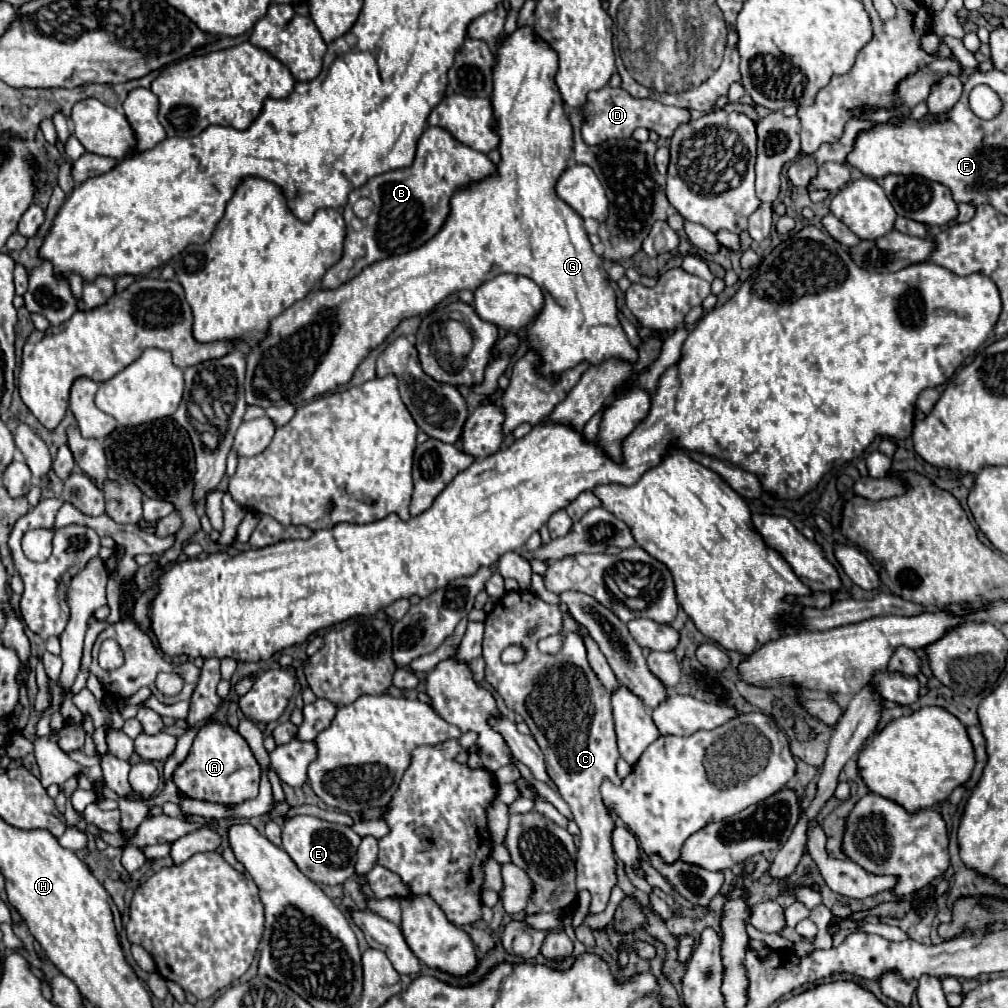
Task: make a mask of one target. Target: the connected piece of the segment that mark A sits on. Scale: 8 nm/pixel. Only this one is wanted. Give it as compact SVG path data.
M207 725L199 731L193 747L183 765L173 773L173 781L179 789L193 793L193 799L213 801L213 803L243 803L259 795L261 767L249 749L247 741L229 727Z

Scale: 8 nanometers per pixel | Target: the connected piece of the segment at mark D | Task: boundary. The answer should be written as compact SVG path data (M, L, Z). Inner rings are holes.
M603 87L599 91L591 91L587 95L587 103L583 107L583 141L587 145L597 145L599 141L611 139L611 137L629 137L637 127L645 127L649 131L657 131L661 137L671 137L675 129L689 121L689 111L681 107L669 107L653 99L635 99L621 87Z

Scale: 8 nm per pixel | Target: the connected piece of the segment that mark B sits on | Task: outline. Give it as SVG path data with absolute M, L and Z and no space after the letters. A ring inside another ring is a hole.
M427 127L417 143L417 155L409 169L395 169L377 175L349 195L349 203L343 211L347 225L343 257L327 269L323 289L339 287L353 279L363 267L391 255L413 251L427 243L427 239L433 239L443 229L443 223L451 213L451 195L471 183L495 175L495 171L497 167L487 155L461 145L445 129ZM359 197L369 197L375 203L375 209L367 219L357 219L351 213L351 207Z

